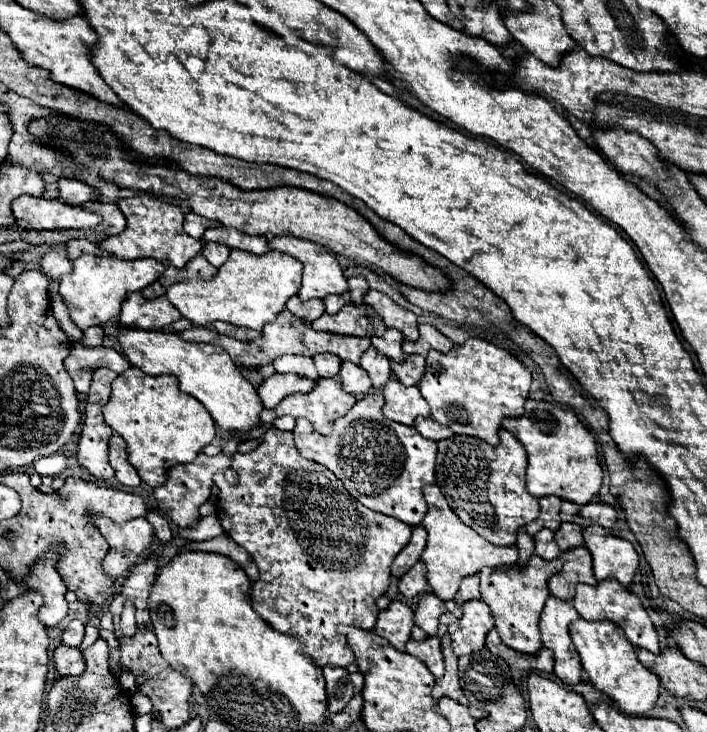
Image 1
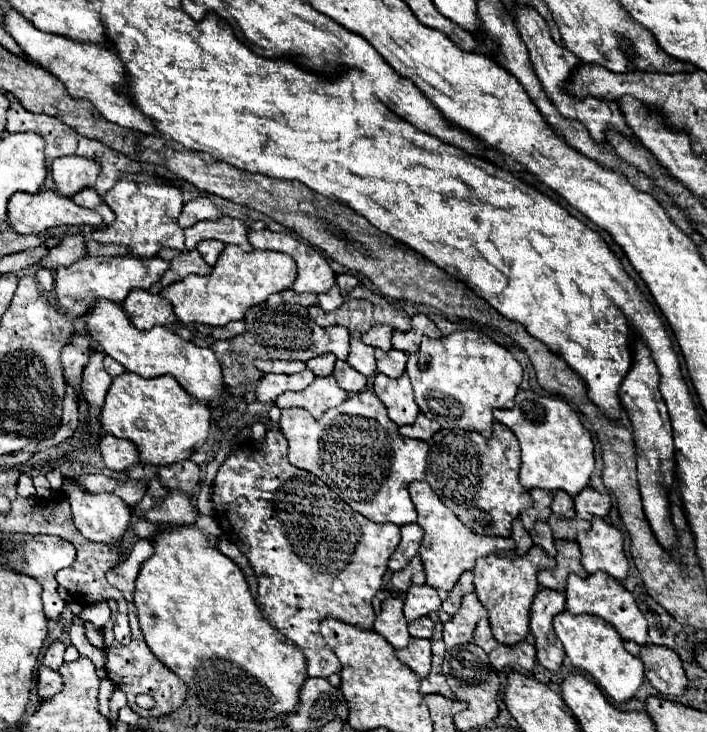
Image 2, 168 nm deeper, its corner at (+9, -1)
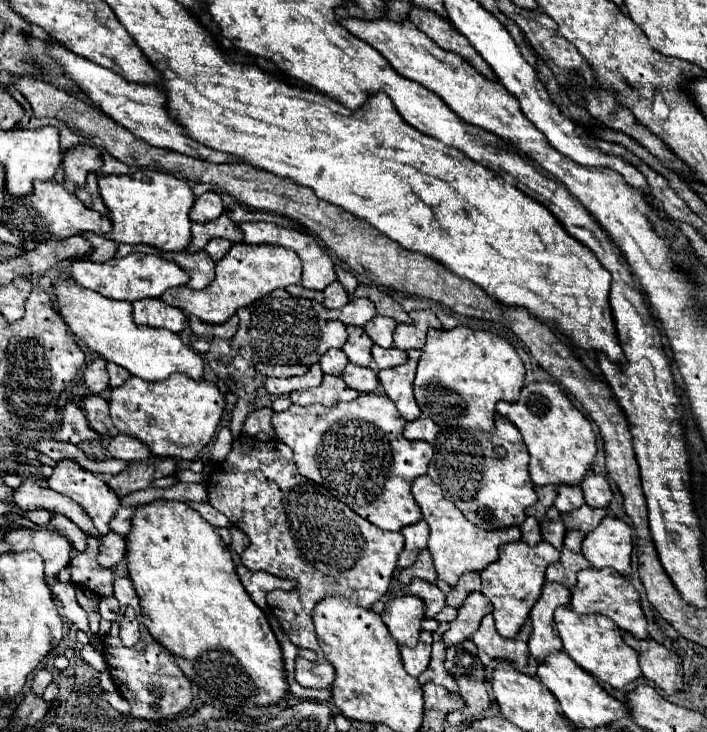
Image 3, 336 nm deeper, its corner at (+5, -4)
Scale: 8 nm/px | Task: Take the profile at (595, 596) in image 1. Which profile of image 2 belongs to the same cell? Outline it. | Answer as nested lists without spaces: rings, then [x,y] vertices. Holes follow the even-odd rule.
[[[596,572],[596,574],[590,574],[588,578],[580,578],[576,574],[570,574],[568,584],[566,584],[566,610],[570,614],[600,616],[606,622],[610,622],[624,640],[632,640],[638,646],[644,646],[648,642],[648,624],[646,624],[644,614],[636,606],[634,596],[618,580],[614,580],[606,572]]]

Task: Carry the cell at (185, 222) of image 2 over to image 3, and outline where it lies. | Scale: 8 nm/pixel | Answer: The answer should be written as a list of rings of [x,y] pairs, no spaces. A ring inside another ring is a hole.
[[[208,191],[196,199],[194,207],[190,209],[190,219],[196,223],[208,223],[220,217],[222,213],[224,213],[224,205],[220,195],[216,191]]]

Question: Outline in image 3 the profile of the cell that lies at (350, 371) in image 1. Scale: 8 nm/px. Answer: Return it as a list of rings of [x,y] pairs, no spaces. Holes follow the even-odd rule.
[[[348,363],[342,373],[342,379],[346,381],[348,387],[352,387],[360,393],[372,393],[378,387],[378,377],[372,367],[360,367],[360,365]]]

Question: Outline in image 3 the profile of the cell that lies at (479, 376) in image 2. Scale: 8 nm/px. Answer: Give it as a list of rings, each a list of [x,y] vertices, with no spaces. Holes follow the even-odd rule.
[[[470,327],[428,329],[428,341],[422,349],[414,379],[414,397],[422,415],[438,423],[492,431],[496,403],[514,403],[522,387],[524,363],[504,337]]]

